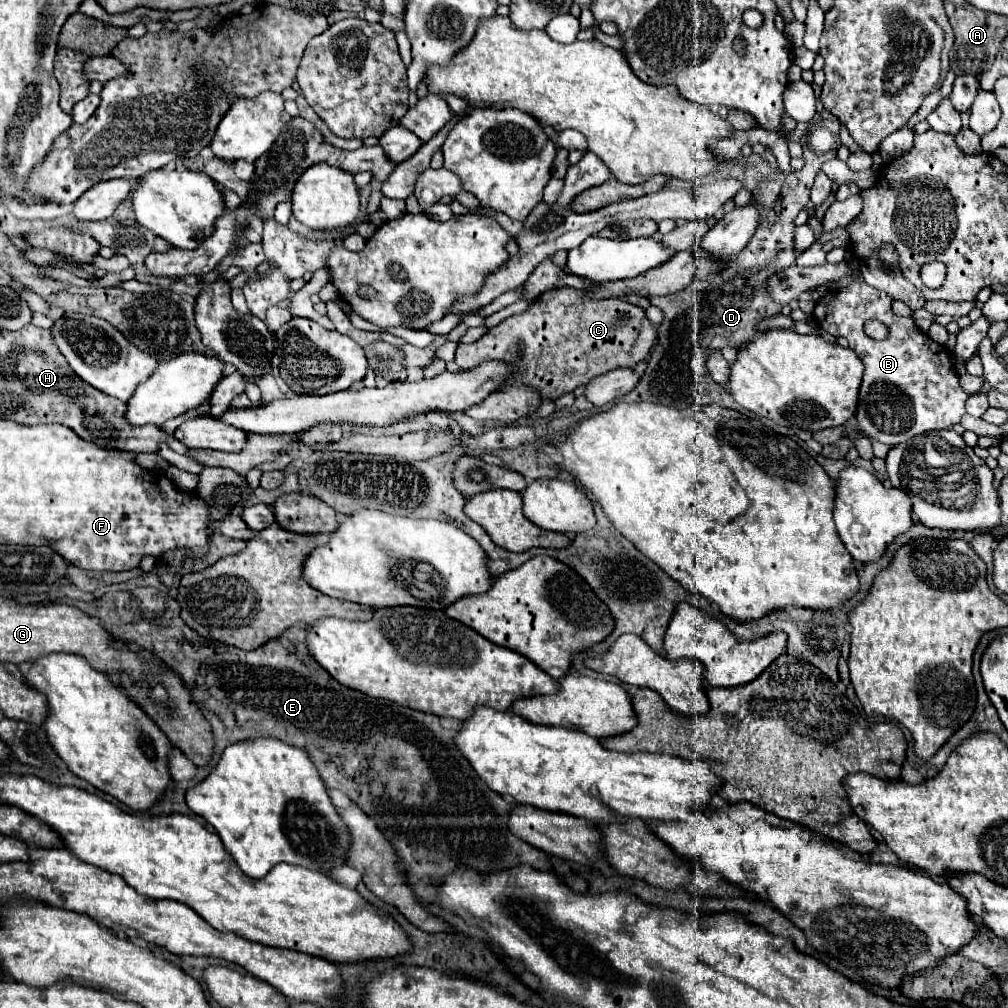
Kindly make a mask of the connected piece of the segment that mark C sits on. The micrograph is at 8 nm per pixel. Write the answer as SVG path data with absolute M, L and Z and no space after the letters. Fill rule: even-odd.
M553 288L535 298L527 312L505 318L501 324L491 328L481 340L473 344L459 344L455 362L461 370L475 368L483 360L493 360L493 358L505 362L517 362L519 366L515 374L511 374L507 384L511 382L531 384L541 392L541 398L559 398L561 394L573 392L577 386L587 384L595 376L607 374L617 368L633 368L639 360L649 356L649 350L655 340L657 340L657 326L651 320L647 320L643 308L627 304L625 300L617 298L601 298L601 300L591 298L591 294L585 294L585 290ZM517 342L523 344L519 352L517 352Z

